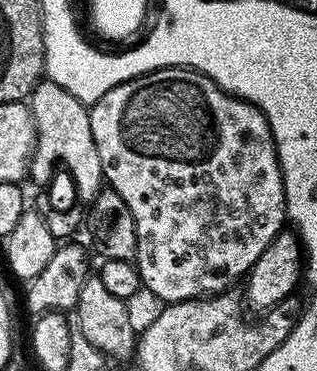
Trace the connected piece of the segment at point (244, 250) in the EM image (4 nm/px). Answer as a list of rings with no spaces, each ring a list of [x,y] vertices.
[[[161,67],[158,71],[149,71],[135,79],[116,85],[100,101],[89,108],[92,137],[96,141],[96,153],[100,153],[103,180],[120,197],[124,197],[124,205],[132,213],[135,221],[136,245],[138,246],[136,262],[142,278],[143,288],[151,291],[163,304],[179,303],[189,299],[200,299],[208,295],[216,295],[233,288],[234,282],[250,274],[252,265],[256,265],[256,257],[268,249],[268,245],[284,230],[286,218],[286,198],[284,197],[284,181],[282,170],[278,164],[278,154],[274,148],[274,138],[270,132],[268,121],[258,107],[246,99],[238,99],[229,95],[216,81],[212,81],[204,73],[194,71],[190,67]]]

